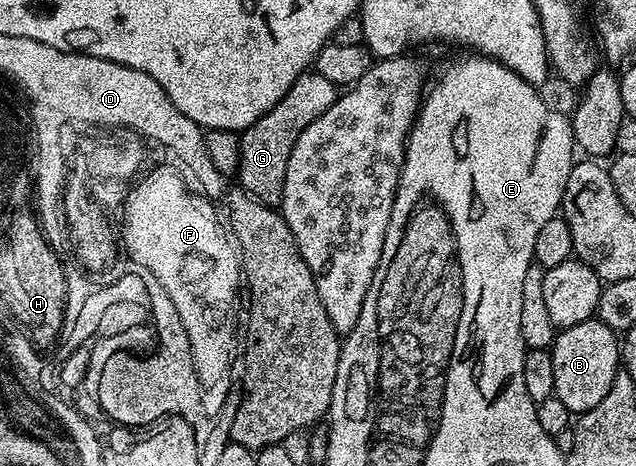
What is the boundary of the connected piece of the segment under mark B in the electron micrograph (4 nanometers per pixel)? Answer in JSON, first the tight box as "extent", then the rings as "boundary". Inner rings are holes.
{"extent":[552,319,620,414],"boundary":[[[597,319],[576,323],[555,336],[552,363],[556,367],[554,396],[570,409],[571,414],[586,413],[608,395],[608,387],[612,387],[612,379],[620,371],[619,334]]]}

